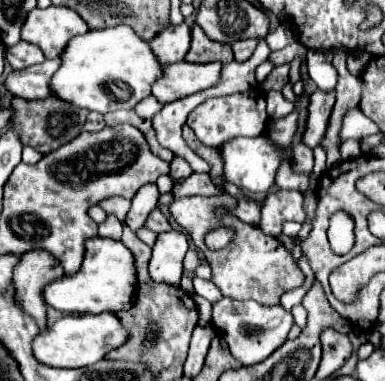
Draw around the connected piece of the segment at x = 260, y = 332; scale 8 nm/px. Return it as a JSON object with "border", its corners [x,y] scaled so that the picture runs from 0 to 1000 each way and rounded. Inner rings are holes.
{"border":[[[582,780],[551,806],[551,848],[623,953],[675,953],[701,937],[712,916],[738,906],[764,837],[732,801],[670,801],[665,790],[613,790]]]}

